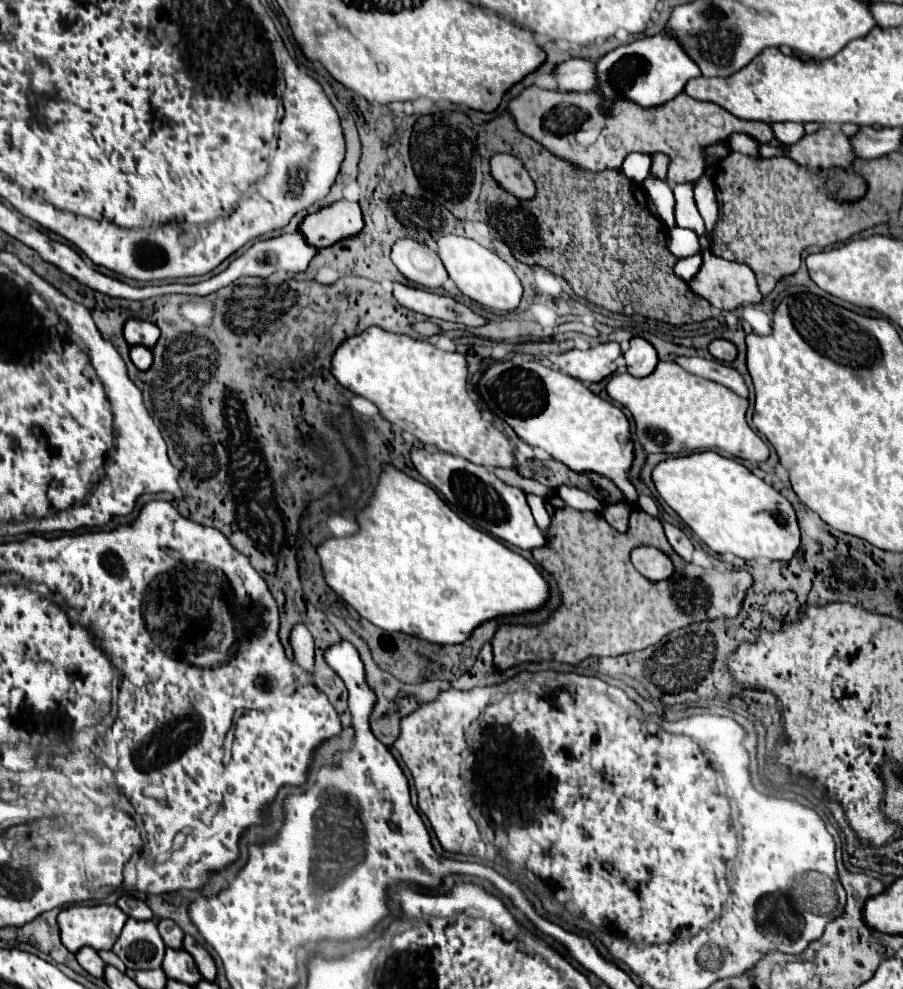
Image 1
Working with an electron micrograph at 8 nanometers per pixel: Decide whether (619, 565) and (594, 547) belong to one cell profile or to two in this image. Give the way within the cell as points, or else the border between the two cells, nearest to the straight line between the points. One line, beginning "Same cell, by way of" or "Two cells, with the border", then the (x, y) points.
Same cell, by way of (608, 551)

